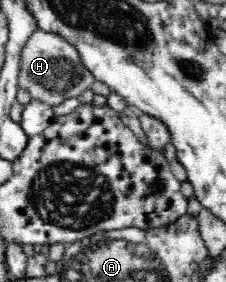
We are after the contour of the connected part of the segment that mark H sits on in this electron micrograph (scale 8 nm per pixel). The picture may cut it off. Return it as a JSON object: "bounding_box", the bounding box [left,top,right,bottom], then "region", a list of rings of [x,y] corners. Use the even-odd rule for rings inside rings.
{"bounding_box":[16,28,95,108],"region":[[[35,28],[34,32],[30,32],[16,55],[18,86],[20,90],[26,90],[30,94],[30,103],[40,103],[53,108],[68,98],[78,98],[82,93],[90,91],[90,86],[95,82],[74,47],[62,37],[42,29]]]}

